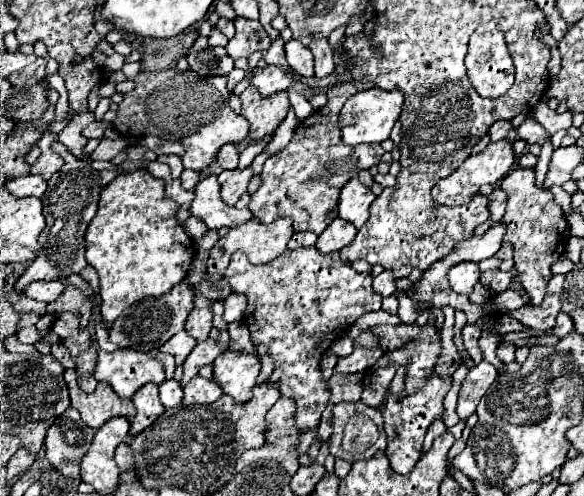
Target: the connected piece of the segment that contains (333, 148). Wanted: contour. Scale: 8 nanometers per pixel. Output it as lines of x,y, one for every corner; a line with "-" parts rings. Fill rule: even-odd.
350,83
328,88
326,105
316,110
310,118
302,120
290,144
264,162
264,170
260,174
262,186
252,194
252,200
248,204
254,218
270,224
278,218
288,216
292,218
296,232
310,230
314,234
320,234
338,216
340,188
350,178
354,178
358,170
376,166
384,154
380,144
350,148
340,142
339,114
346,100
356,92
356,87

